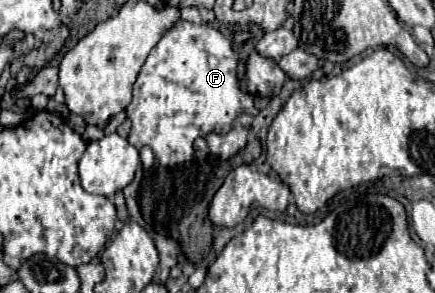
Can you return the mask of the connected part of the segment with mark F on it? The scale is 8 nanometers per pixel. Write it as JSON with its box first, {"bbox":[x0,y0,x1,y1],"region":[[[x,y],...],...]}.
{"bbox":[125,20,257,166],"region":[[[177,20],[171,28],[167,28],[161,40],[149,52],[133,86],[133,100],[125,112],[133,122],[129,142],[135,148],[141,148],[145,144],[151,146],[157,162],[163,166],[179,166],[183,162],[189,162],[193,158],[193,140],[197,136],[207,136],[209,132],[225,134],[227,130],[231,130],[231,122],[239,114],[257,114],[253,106],[253,94],[239,90],[233,42],[213,26],[193,24],[185,20]]]}

